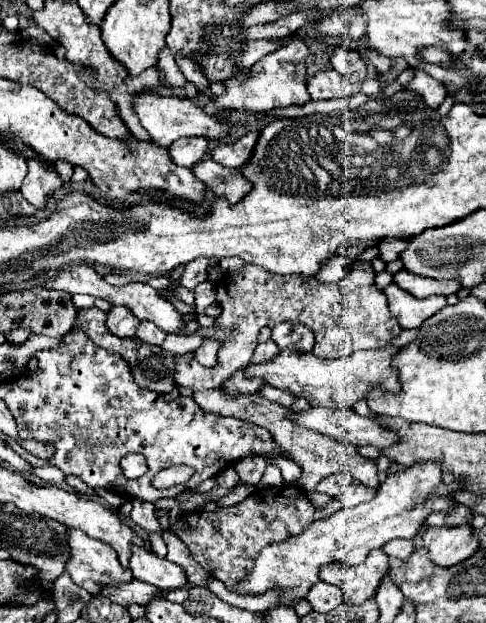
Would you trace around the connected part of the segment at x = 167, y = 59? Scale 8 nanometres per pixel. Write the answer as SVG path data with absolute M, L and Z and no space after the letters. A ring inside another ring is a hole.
M167 47L161 51L157 67L163 71L163 75L165 75L165 79L167 79L167 83L169 83L171 87L179 87L179 85L187 83L187 79L183 77L181 69L177 67L177 63L175 63L175 59L173 59L173 55L171 55L171 51L169 51Z

